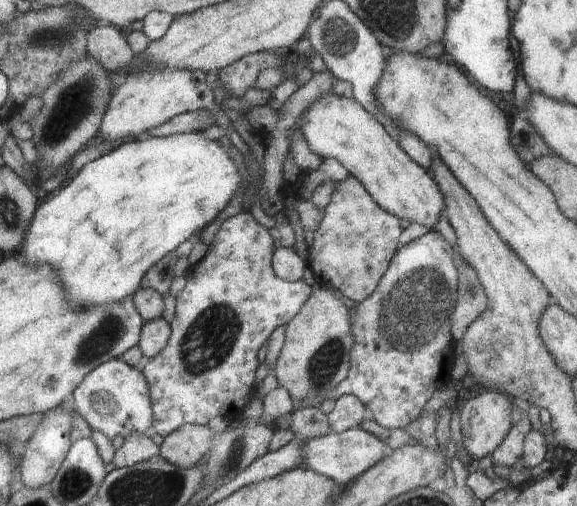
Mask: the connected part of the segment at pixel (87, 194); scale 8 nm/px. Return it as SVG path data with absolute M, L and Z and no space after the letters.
M204 132L182 133L168 137L149 135L136 141L124 142L116 150L85 166L74 178L64 183L56 193L43 198L40 208L38 208L38 212L36 212L36 216L32 221L32 226L30 226L20 255L25 255L30 264L52 264L56 270L60 270L60 278L62 278L74 306L94 308L94 306L104 306L104 304L112 304L112 302L122 302L128 296L135 296L143 288L143 282L150 270L165 256L168 256L174 250L178 250L182 244L202 234L204 229L218 218L218 214L232 202L232 198L240 190L243 176L238 172L238 166L232 159L237 156L237 153L232 156L228 154L228 152L232 153L232 149L234 147L230 148L224 142L222 145L218 139L211 140L207 138Z

